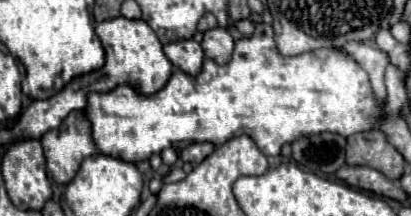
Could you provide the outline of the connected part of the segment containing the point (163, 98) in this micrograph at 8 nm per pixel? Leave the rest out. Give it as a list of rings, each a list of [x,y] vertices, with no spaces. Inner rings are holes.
[[[265,23],[255,25],[251,39],[235,41],[233,59],[225,65],[205,59],[205,67],[197,77],[175,71],[165,87],[153,95],[141,95],[131,85],[117,85],[109,93],[87,95],[85,107],[95,147],[105,155],[119,155],[119,159],[127,159],[131,163],[147,161],[153,153],[161,153],[167,147],[181,151],[183,143],[203,141],[223,145],[239,135],[249,135],[265,155],[279,155],[283,143],[293,143],[303,135],[329,131],[349,137],[359,131],[371,131],[375,119],[381,115],[383,107],[371,91],[369,75],[351,57],[337,49],[319,49],[297,57],[281,57],[273,41],[273,27]]]

